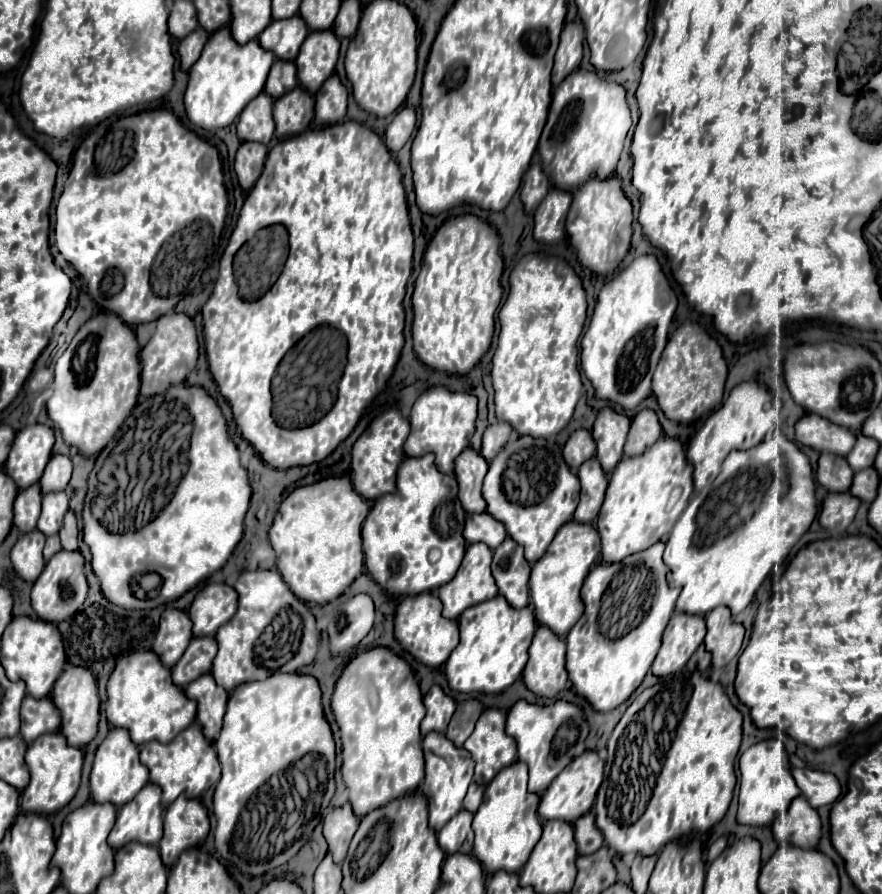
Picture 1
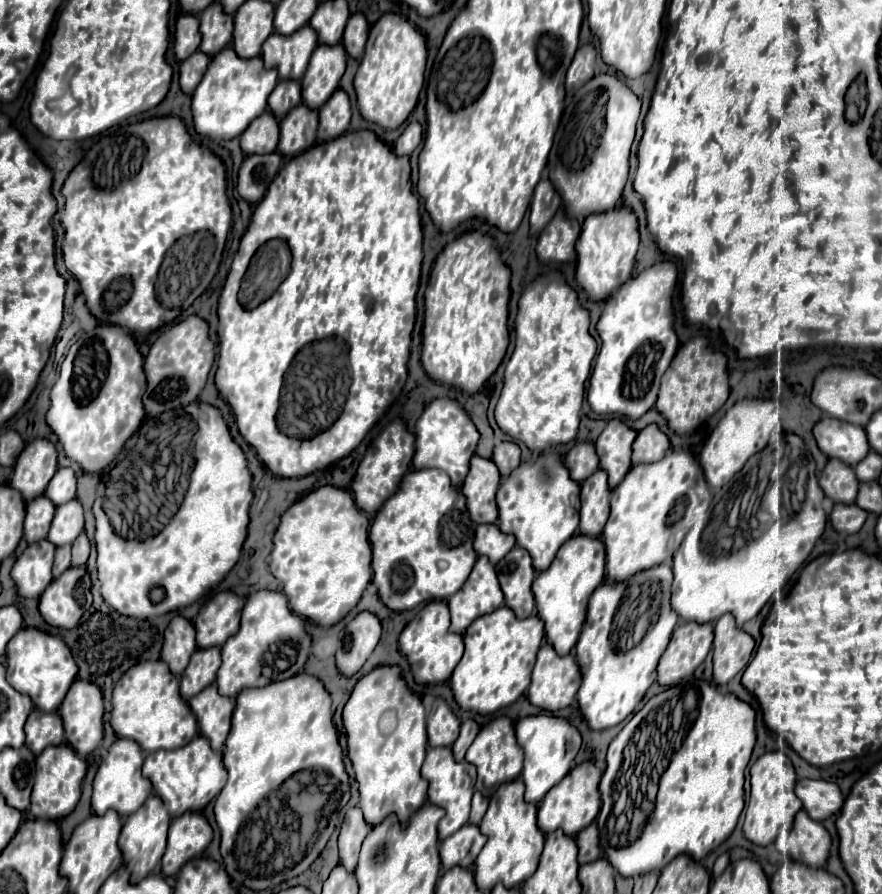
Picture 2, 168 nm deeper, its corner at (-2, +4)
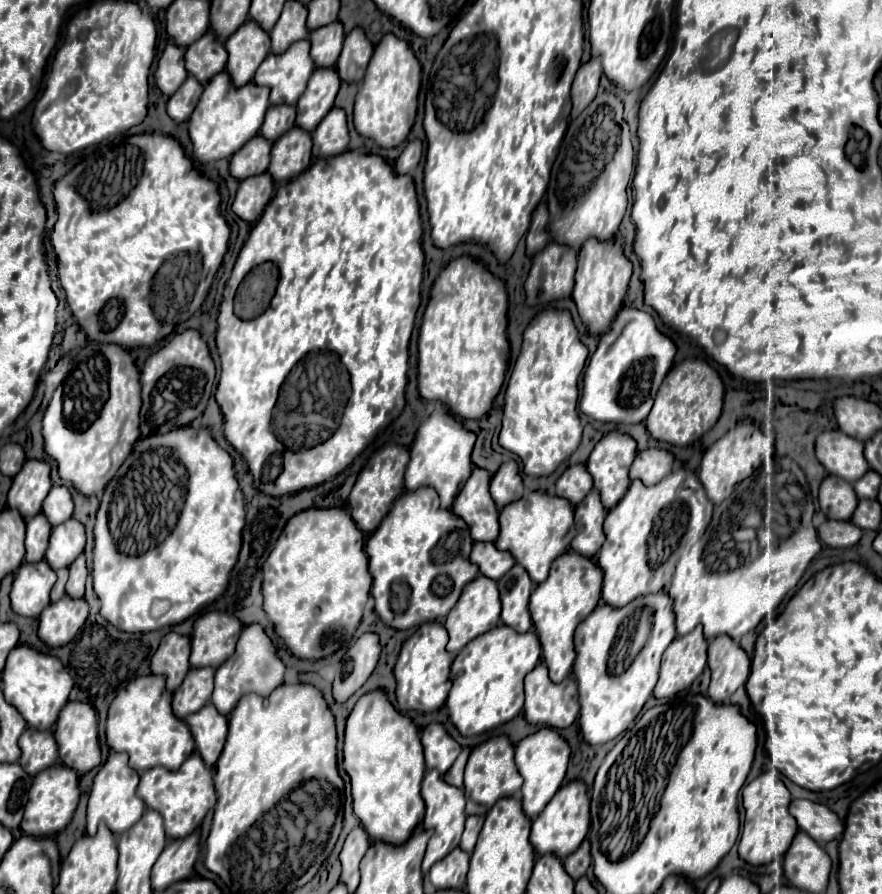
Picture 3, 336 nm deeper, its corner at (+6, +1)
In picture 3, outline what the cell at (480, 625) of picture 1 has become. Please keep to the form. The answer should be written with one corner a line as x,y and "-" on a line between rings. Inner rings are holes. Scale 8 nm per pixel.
500,624
496,628
492,628
492,632
484,632
484,636
476,636
476,640
472,640
472,644
466,644
460,650
460,656
454,658
452,664
452,672
456,674
456,678
452,680
452,688
448,694
448,710
450,710
450,718
454,722
454,726
458,728
458,732
462,736
474,736
474,734
482,734
488,732
496,726
500,726
502,722
512,720
516,714
522,712
524,706
524,676
536,666
536,662
540,660
542,648
540,642
536,640
536,632
528,630
524,634
508,628
506,624

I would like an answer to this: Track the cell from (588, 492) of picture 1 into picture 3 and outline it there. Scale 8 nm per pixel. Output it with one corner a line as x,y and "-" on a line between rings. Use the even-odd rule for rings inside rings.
596,488
588,492
588,496
576,506
576,516
574,516
574,526
578,534
574,536
570,548
582,556
592,558
602,542
604,542
604,530
602,522
606,518
606,508
600,502
600,494

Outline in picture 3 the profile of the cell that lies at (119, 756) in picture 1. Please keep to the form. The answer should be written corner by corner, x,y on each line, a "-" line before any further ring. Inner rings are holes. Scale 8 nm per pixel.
110,752
108,760
100,766
98,774
94,776
92,788
90,788
90,796
88,796
88,826
86,832
90,836
96,834
98,826
108,826
114,834
122,834
126,830
130,830
142,816
144,812
144,802
136,796
136,788
138,788
138,772
134,768
130,768
128,764
128,754
126,752

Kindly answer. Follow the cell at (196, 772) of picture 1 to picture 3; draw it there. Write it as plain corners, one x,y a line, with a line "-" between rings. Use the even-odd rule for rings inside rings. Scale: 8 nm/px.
192,752
192,756
188,756
188,760
184,760
176,772
168,772
168,768
150,768
148,772
142,772
138,796
148,808
162,814
168,838
184,838
202,824
206,812
216,804
216,788
212,784
212,776
214,774
204,764
202,756

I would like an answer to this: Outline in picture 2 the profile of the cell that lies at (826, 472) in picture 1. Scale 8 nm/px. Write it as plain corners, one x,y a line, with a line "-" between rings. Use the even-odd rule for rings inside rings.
830,459
820,475
820,487
824,489
826,497
830,497
834,503
844,503
844,505
856,503
858,485
860,481
854,469
836,459

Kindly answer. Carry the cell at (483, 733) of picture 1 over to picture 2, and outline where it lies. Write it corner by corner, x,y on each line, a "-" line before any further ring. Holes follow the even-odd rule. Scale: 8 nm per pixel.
498,717
498,719
494,719
494,721
490,721
488,725
484,725
484,727
480,729
478,737
474,739
472,747
468,749
466,761
476,767
476,771
478,771
476,789
478,789
484,797
492,797
502,783
508,783
508,781
518,779
520,773
522,773
524,751
522,751
522,747
516,743
514,723
512,723
508,717

